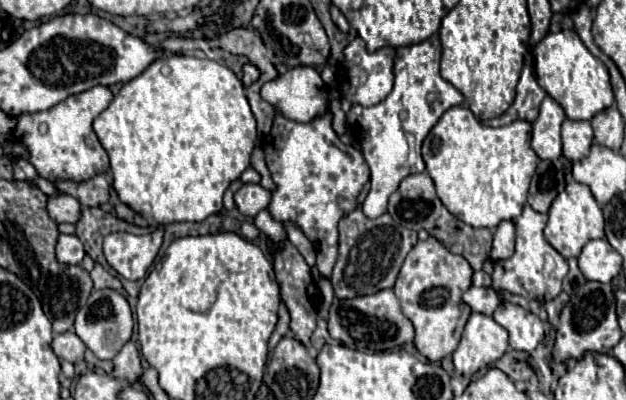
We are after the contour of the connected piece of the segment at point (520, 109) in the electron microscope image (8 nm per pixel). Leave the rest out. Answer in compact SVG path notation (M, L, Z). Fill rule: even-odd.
M527 62L523 72L521 72L521 80L517 84L517 96L513 100L513 104L509 106L509 110L503 116L497 116L493 120L485 120L485 126L505 126L511 124L513 120L527 120L533 122L539 114L539 104L545 98L545 90L537 84L531 64Z

